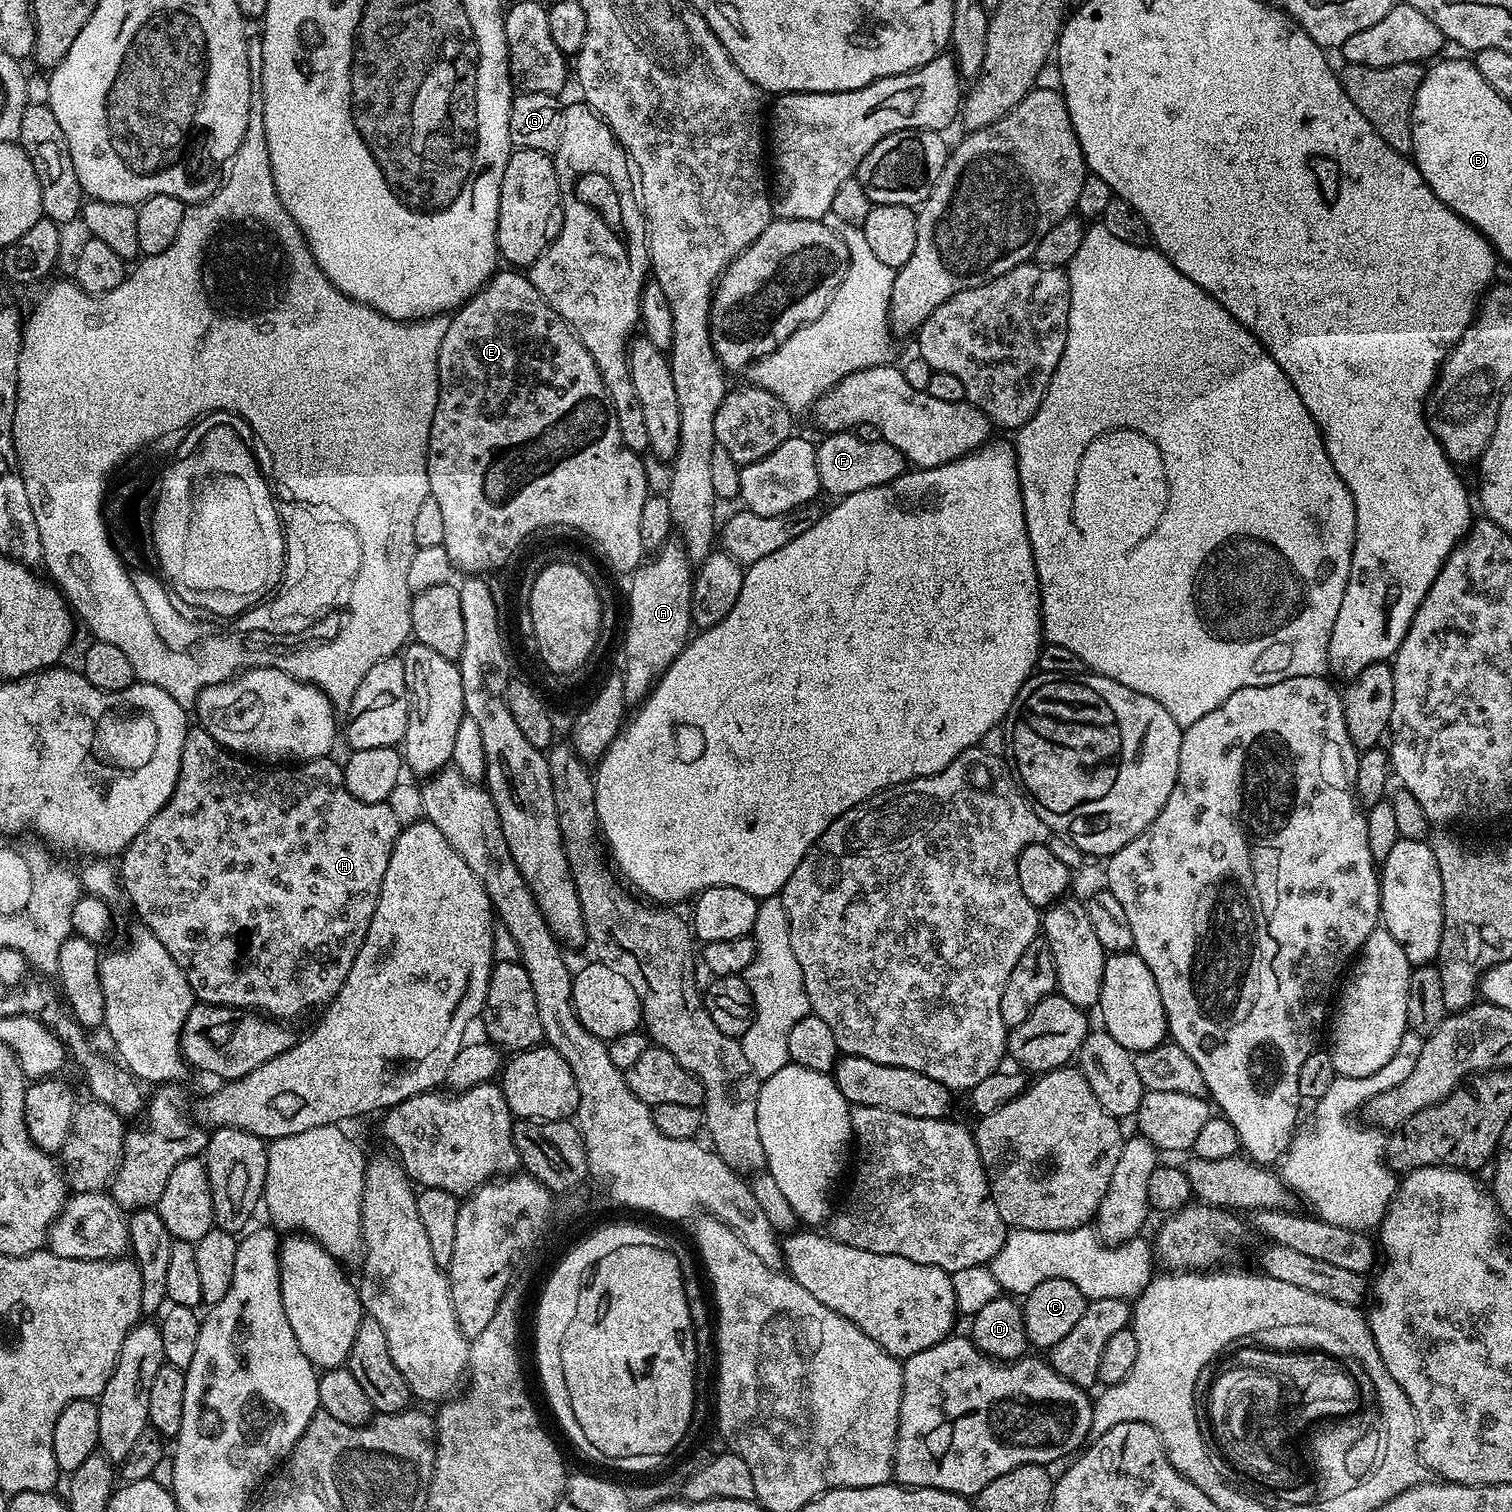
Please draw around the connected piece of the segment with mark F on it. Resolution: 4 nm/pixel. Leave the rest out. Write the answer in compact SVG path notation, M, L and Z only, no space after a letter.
M851 431L834 432L816 444L816 461L820 487L832 498L858 494L858 490L870 490L874 486L888 484L906 470L904 454L893 444L880 439L878 442L862 442Z

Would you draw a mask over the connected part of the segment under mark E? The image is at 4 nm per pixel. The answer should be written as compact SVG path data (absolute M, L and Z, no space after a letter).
M497 271L475 296L455 309L450 319L450 330L446 330L446 338L442 338L438 354L436 373L440 379L440 389L428 439L428 477L430 494L434 502L442 506L446 533L443 545L446 554L450 556L453 569L460 571L461 568L464 574L488 574L484 572L502 567L531 532L561 524L564 528L573 528L574 531L589 536L600 547L601 554L608 559L608 564L614 571L631 574L640 567L646 556L640 524L642 505L650 495L650 488L648 476L644 473L644 464L640 461L643 459L622 442L622 430L618 430L616 409L612 407L608 391L602 382L602 374L594 358L590 358L586 346L582 346L571 326L544 301L544 296L523 271L504 271L508 272Z

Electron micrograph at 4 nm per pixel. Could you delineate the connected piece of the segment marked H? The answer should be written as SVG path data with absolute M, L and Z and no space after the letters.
M192 726L189 727L186 734L186 742L182 746L182 762L180 763L178 782L174 786L174 794L168 799L166 806L162 806L162 810L158 810L158 814L146 825L142 830L142 834L138 834L138 838L134 838L134 842L130 842L128 847L124 849L118 860L118 876L122 881L122 892L128 895L128 900L132 903L133 910L140 915L139 923L152 931L154 938L158 938L158 942L162 942L162 946L166 946L166 950L170 950L170 958L174 958L174 962L178 962L178 966L186 974L186 978L192 987L192 995L199 1003L218 1004L245 1010L259 1010L261 1013L281 1022L292 1022L295 1016L304 1016L311 1008L320 1010L331 1004L332 999L338 994L342 982L346 982L346 974L350 974L350 966L366 938L366 930L370 926L370 918L374 914L374 906L380 893L382 878L386 874L386 862L390 862L392 847L401 827L402 825L398 822L398 818L394 818L394 810L386 802L383 804L378 802L358 802L358 798L354 798L354 794L346 791L344 789L343 767L339 763L335 764L332 758L309 760L299 766L257 766L255 763L229 752L227 748L221 748L219 742L206 729Z

